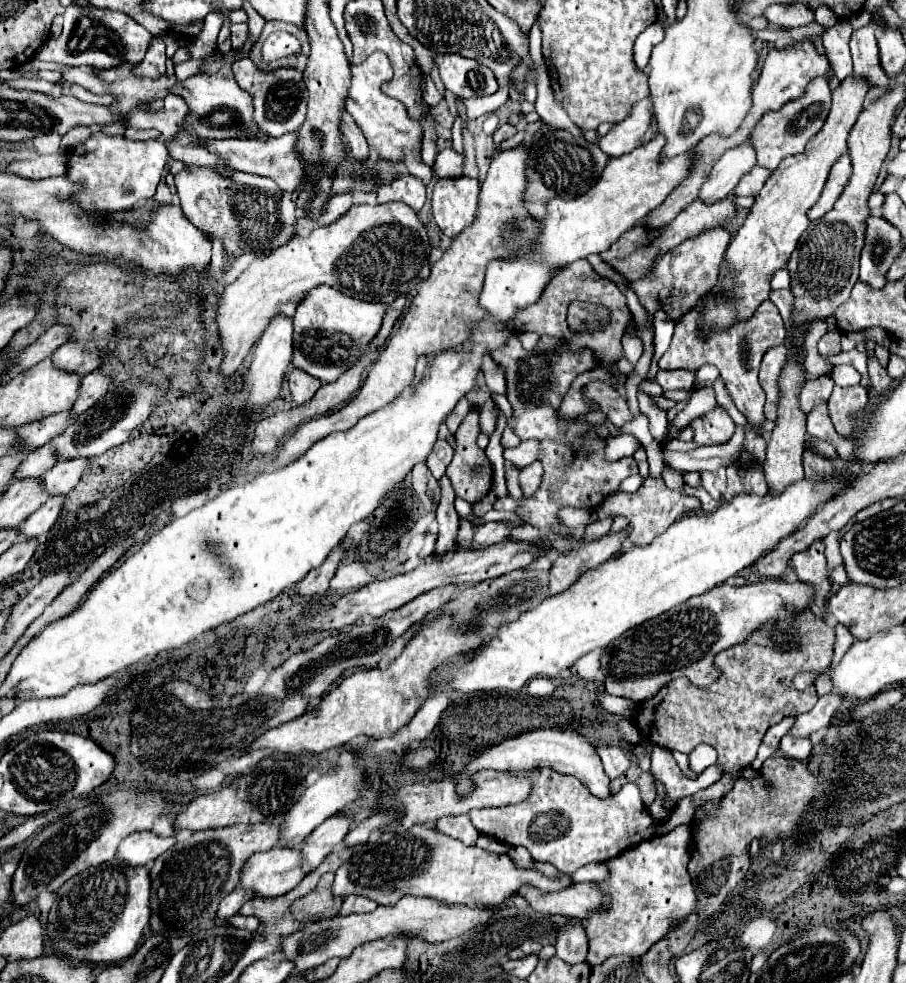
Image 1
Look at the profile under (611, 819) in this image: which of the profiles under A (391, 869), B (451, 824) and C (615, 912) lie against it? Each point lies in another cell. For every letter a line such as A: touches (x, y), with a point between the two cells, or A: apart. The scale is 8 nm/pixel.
A: touches (565, 872)
B: touches (473, 825)
C: touches (629, 847)

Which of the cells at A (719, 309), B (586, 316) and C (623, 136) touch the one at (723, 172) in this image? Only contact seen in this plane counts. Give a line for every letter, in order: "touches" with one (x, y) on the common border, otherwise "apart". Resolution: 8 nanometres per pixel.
A: apart
B: apart
C: apart

